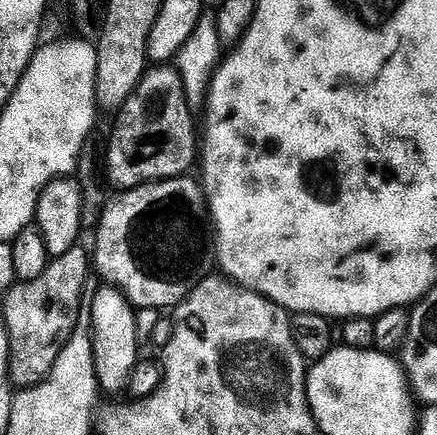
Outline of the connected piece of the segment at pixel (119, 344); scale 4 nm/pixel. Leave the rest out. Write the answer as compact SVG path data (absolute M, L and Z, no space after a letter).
M101 286L97 295L91 296L93 305L92 341L93 357L96 366L99 390L120 391L129 386L132 373L136 370L138 356L138 332L136 329L136 314L131 303L124 298L114 287Z

